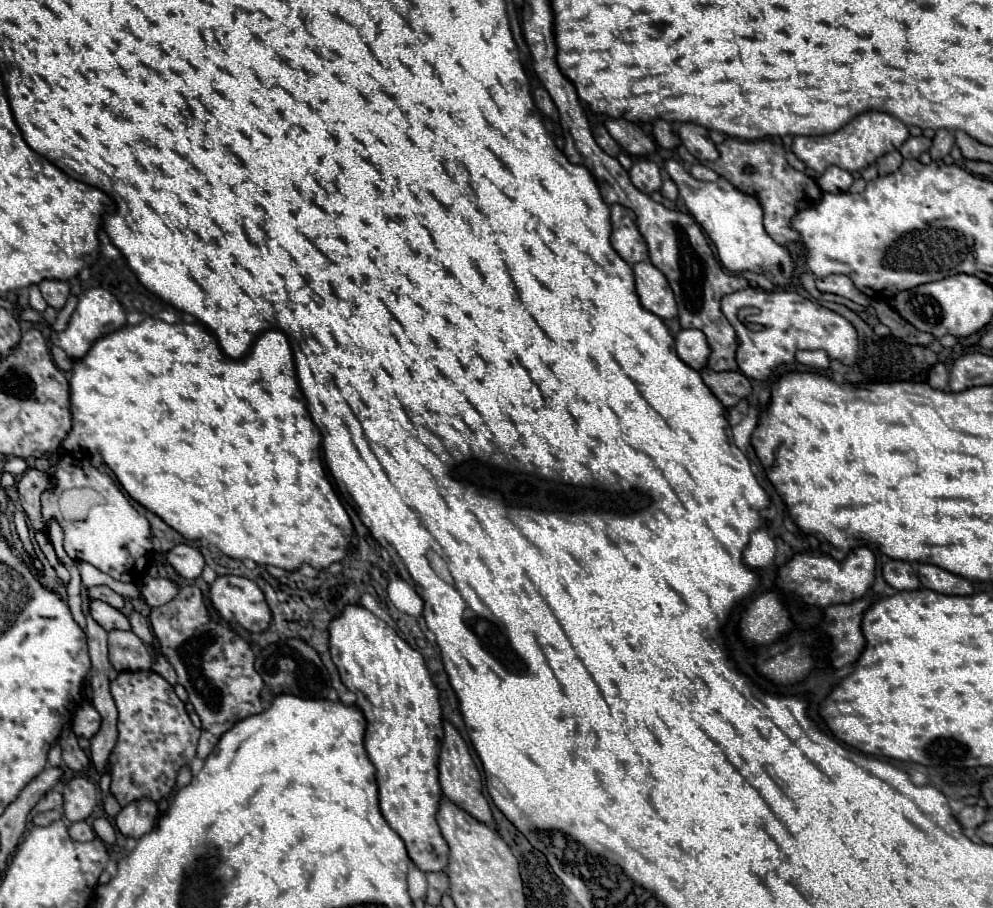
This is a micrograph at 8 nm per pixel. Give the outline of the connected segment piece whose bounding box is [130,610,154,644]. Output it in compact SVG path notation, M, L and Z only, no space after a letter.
M134 610L134 612L130 614L130 624L132 624L134 634L136 634L138 638L142 638L146 644L150 644L150 642L154 640L154 636L152 636L152 632L150 632L150 626L148 626L146 618L144 618L140 612Z

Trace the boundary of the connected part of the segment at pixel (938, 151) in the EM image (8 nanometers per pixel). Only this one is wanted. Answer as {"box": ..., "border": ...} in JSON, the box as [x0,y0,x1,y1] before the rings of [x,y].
{"box":[930,130,954,160],"border":[[[938,130],[936,136],[932,138],[932,146],[930,146],[930,156],[932,160],[942,160],[946,154],[950,154],[954,146],[954,136],[948,130]]]}

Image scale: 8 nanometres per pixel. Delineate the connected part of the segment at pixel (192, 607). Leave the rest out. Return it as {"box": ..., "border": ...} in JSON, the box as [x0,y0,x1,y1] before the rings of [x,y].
{"box":[150,586,264,758],"border":[[[184,586],[172,602],[152,608],[150,624],[160,642],[160,654],[174,666],[178,684],[186,688],[188,700],[202,720],[198,758],[206,758],[234,722],[264,710],[260,702],[260,690],[264,684],[254,670],[254,652],[230,626],[212,620],[204,596],[196,586]]]}

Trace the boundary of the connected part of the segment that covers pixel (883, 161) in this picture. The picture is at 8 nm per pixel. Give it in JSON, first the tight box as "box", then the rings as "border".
{"box":[876,150,902,176],"border":[[[892,150],[892,152],[888,152],[886,156],[878,158],[876,168],[878,168],[878,174],[880,174],[880,176],[886,176],[886,174],[894,172],[900,164],[902,164],[902,156],[900,156],[900,152],[898,152],[898,150]]]}

